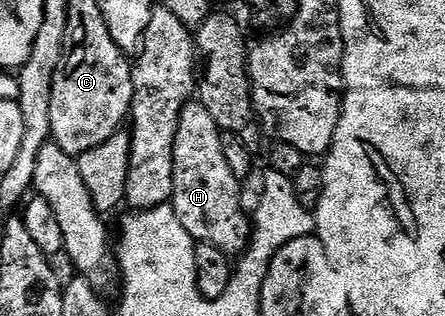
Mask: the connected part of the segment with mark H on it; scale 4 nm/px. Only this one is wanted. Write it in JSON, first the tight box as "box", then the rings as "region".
{"box":[171,102,251,258],"region":[[[191,102],[183,110],[179,118],[179,130],[175,134],[175,150],[173,151],[175,170],[173,171],[173,199],[171,201],[175,214],[179,214],[179,222],[183,222],[183,230],[193,236],[194,241],[219,246],[231,258],[237,258],[248,248],[251,239],[251,216],[241,209],[242,181],[231,174],[231,166],[227,166],[227,158],[223,154],[223,129],[211,118],[207,106],[200,102]]]}

